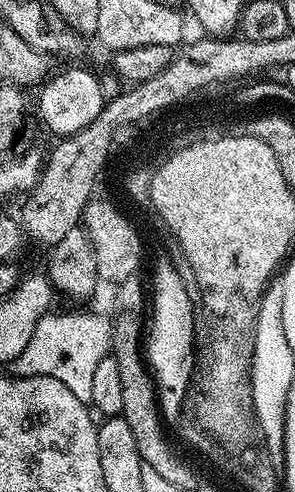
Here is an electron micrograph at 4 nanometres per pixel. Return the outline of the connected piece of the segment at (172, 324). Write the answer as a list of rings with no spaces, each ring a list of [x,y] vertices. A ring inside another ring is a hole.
[[[169,267],[155,274],[152,290],[154,292],[154,314],[152,330],[148,334],[146,362],[156,384],[161,415],[165,419],[172,420],[181,410],[185,394],[195,372],[193,308],[189,294]]]

